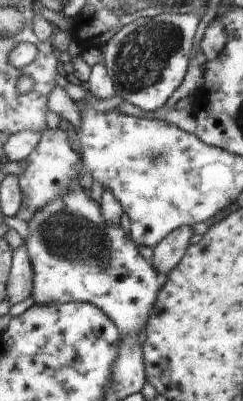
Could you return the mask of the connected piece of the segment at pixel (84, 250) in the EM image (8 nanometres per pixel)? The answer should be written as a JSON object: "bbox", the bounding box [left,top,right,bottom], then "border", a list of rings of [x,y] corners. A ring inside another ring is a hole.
{"bbox":[26,182,161,335],"border":[[[71,182],[64,194],[45,204],[28,221],[26,250],[33,268],[32,296],[35,304],[93,304],[106,313],[125,335],[138,334],[145,329],[161,288],[159,273],[137,250],[138,244],[120,224],[105,221],[101,203],[91,198],[88,185]]]}

